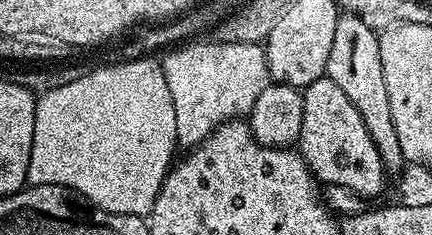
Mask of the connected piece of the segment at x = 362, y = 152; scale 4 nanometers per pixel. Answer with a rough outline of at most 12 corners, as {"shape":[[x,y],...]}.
{"shape":[[328,77],[302,88],[297,150],[320,184],[364,197],[385,170]]}

